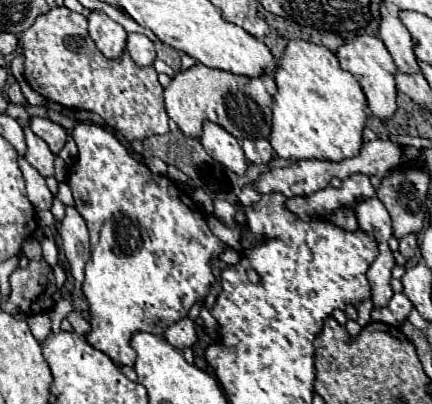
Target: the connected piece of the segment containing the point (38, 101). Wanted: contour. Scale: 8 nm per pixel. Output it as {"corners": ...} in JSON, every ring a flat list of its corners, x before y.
{"corners":[[26,81,20,83,20,88,29,105,43,105,45,98,34,91]]}

